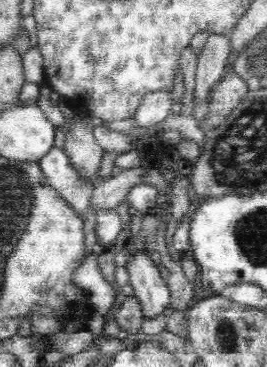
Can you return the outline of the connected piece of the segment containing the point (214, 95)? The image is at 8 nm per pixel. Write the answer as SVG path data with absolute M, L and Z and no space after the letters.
M228 69L226 75L219 83L216 83L209 95L208 116L199 123L200 128L210 133L213 128L219 126L231 111L240 105L243 97L247 95L246 81L243 81L233 71Z

